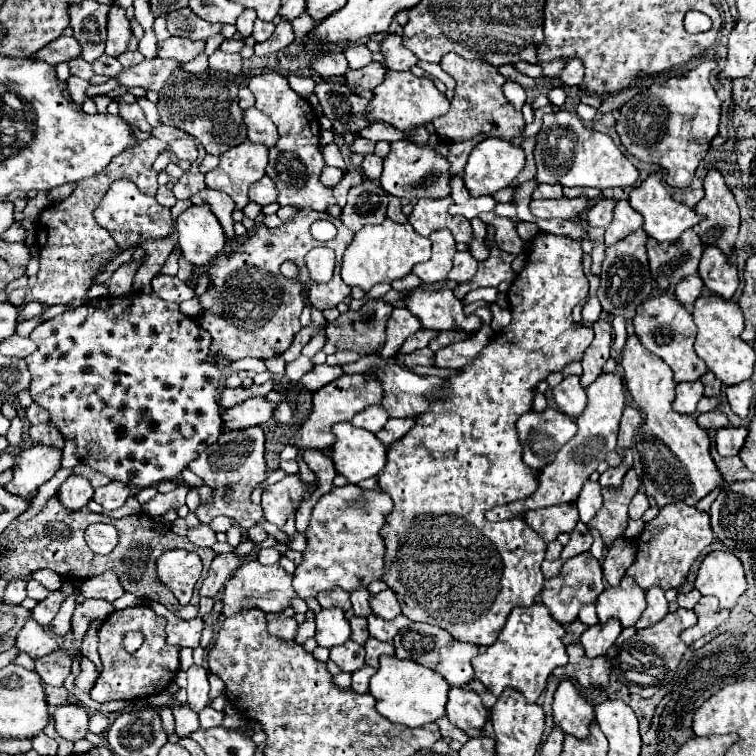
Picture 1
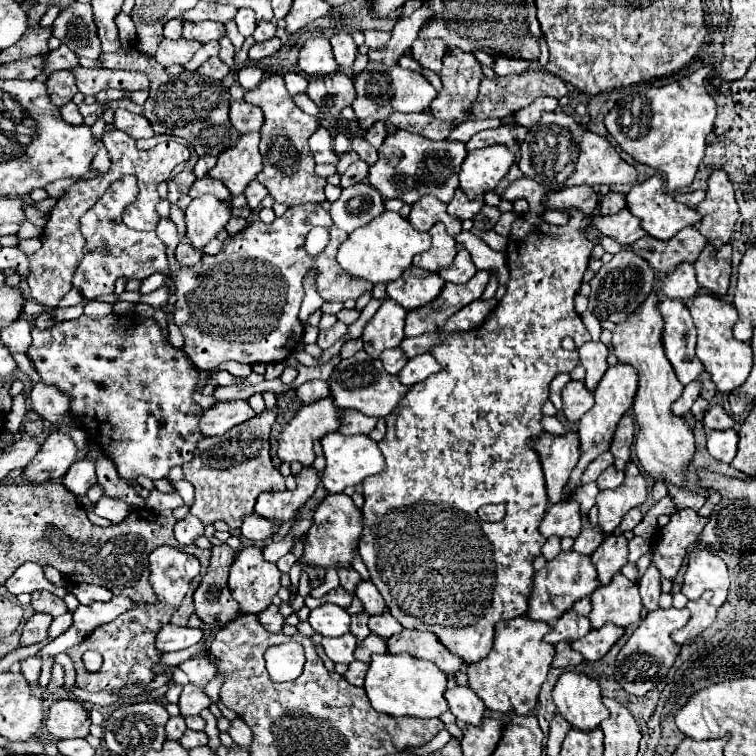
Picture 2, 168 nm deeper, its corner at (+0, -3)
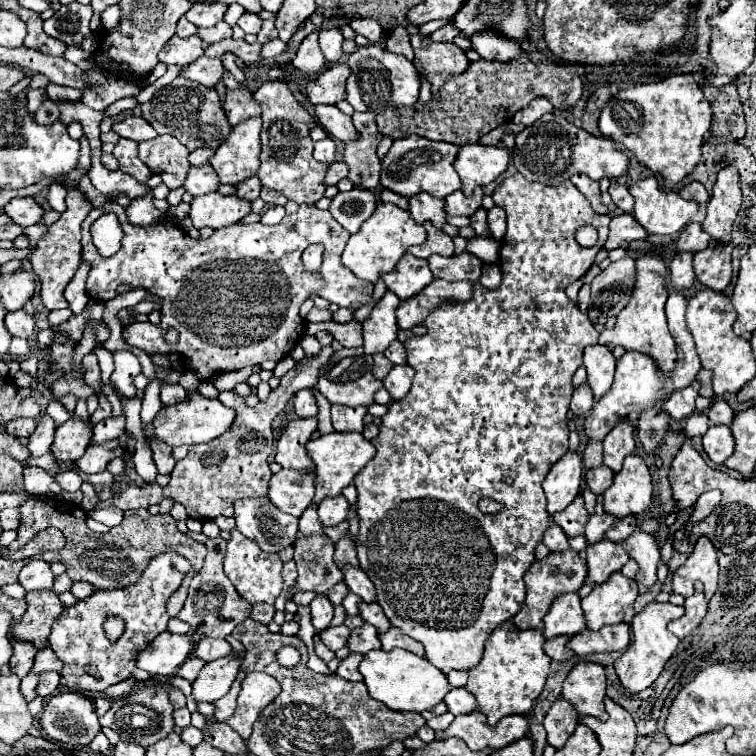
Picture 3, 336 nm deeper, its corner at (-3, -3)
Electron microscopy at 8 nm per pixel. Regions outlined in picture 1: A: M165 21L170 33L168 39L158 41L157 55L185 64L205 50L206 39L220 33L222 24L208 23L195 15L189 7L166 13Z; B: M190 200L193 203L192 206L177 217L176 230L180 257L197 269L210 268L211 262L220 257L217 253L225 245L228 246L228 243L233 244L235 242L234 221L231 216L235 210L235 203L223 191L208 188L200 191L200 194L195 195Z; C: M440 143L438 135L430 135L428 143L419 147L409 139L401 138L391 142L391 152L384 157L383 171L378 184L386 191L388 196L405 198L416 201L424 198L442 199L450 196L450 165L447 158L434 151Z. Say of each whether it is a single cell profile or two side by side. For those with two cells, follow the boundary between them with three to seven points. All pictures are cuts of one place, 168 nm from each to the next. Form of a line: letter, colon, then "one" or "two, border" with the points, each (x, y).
A: two, border (170, 36), (188, 38), (205, 40)
B: two, border (192, 205), (207, 205), (209, 207), (212, 215), (220, 224), (227, 243)
C: one

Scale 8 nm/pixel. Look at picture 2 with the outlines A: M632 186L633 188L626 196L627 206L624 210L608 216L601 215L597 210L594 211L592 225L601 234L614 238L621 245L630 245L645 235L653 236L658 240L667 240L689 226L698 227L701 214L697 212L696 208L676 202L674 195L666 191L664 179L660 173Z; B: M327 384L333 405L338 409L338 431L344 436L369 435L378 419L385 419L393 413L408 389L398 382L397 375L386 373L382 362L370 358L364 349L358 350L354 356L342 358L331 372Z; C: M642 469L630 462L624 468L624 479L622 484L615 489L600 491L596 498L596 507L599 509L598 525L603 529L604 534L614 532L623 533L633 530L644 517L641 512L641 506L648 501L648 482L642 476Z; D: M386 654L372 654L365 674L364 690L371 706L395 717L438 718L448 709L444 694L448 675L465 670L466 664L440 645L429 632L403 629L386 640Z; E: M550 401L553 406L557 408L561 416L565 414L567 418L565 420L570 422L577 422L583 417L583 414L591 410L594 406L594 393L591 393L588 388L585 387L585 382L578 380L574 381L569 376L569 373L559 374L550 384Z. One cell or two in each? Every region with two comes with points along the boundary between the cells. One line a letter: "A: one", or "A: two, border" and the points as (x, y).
A: two, border (626, 207), (640, 222), (640, 227), (646, 234)
B: two, border (338, 409), (354, 408), (377, 419)
C: two, border (640, 508), (638, 506), (633, 507), (620, 520), (617, 531)
D: two, border (387, 651), (391, 653), (406, 651), (420, 659), (427, 659), (432, 661), (447, 675)
E: two, border (572, 379), (561, 390), (560, 412)

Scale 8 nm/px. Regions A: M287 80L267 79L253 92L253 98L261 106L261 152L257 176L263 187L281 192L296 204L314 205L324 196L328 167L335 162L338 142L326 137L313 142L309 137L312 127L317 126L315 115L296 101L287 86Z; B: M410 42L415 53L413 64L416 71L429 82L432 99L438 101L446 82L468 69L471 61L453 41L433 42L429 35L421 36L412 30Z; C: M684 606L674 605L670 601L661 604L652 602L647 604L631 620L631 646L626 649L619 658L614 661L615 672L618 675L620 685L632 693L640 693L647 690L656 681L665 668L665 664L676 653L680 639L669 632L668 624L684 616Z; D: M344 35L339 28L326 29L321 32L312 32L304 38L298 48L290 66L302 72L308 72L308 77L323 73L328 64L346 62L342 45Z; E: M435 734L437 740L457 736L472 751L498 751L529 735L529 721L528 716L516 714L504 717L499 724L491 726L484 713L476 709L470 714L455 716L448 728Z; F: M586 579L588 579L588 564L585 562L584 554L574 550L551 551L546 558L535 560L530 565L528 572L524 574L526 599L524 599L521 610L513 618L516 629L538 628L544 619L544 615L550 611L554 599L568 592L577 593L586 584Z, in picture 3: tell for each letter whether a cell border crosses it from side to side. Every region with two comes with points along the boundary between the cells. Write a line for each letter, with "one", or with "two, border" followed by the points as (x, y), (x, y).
A: two, border (315, 143), (312, 156), (318, 161), (329, 165)
B: one
C: one
D: two, border (319, 32), (319, 47), (328, 63)
E: one
F: one

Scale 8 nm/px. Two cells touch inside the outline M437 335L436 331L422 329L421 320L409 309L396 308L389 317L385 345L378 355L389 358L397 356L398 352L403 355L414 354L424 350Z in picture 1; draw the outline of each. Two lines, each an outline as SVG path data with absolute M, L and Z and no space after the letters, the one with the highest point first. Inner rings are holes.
M407 308L394 309L386 327L385 345L378 355L382 358L397 356L403 343L408 342L408 338L412 338L412 335L416 335L421 329L421 320L413 315L412 311Z
M421 329L416 335L412 335L412 338L408 338L408 342L403 343L400 352L403 355L409 355L414 354L418 350L424 350L437 335L438 332L436 331Z

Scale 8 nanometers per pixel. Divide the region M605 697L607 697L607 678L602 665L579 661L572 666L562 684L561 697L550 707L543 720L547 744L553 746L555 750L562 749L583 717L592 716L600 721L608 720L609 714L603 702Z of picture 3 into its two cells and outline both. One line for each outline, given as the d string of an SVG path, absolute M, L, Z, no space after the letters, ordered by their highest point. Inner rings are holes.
M579 661L568 672L562 684L561 698L564 698L581 719L586 716L608 720L604 700L607 697L607 678L602 665Z
M558 698L543 720L547 744L553 746L555 750L562 749L580 721L581 718L576 714L574 707L564 698Z

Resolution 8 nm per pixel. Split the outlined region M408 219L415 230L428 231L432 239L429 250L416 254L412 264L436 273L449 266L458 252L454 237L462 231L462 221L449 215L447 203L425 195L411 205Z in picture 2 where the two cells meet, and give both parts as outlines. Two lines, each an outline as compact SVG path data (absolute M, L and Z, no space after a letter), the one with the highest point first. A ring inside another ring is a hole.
M430 195L419 198L411 205L409 222L418 232L427 232L437 222L445 225L445 230L452 237L462 231L462 221L447 212L447 203L441 202Z
M441 222L435 223L428 232L431 235L432 244L429 250L416 254L412 264L429 272L438 273L441 267L449 266L449 263L455 259L458 252L455 248L456 240L447 233L445 225Z

